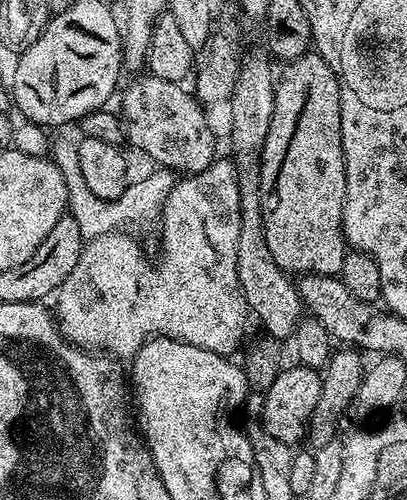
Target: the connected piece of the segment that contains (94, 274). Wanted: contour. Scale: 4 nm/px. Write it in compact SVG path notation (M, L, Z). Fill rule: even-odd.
M214 159L213 164L198 173L192 173L182 177L174 183L169 191L168 198L162 208L159 229L161 228L161 254L155 264L151 264L147 257L143 256L142 248L125 232L110 232L101 237L95 237L82 247L79 262L75 262L75 270L67 274L67 278L61 283L55 293L57 308L55 316L59 321L62 336L71 344L76 344L82 350L102 350L104 353L120 360L129 360L136 356L137 352L154 336L167 336L173 340L182 340L185 344L199 346L201 349L211 350L221 355L234 355L244 334L249 311L246 299L243 298L242 288L238 284L238 259L236 251L239 240L239 218L241 217L241 199L239 198L238 178L236 165L232 159Z

